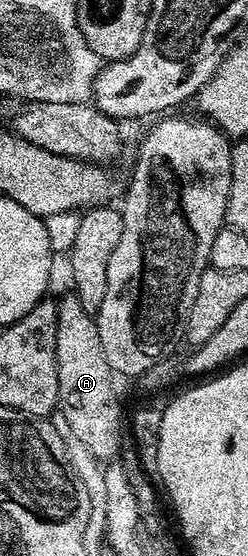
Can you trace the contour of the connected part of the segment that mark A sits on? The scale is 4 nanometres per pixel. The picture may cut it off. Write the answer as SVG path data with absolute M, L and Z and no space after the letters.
M74 295L59 298L56 301L58 327L56 328L56 370L58 371L59 412L70 423L70 431L80 441L80 449L90 456L108 463L120 449L120 397L116 394L114 374L106 363L106 355L102 355L102 339L98 339L98 327L93 314L82 307L79 299Z

